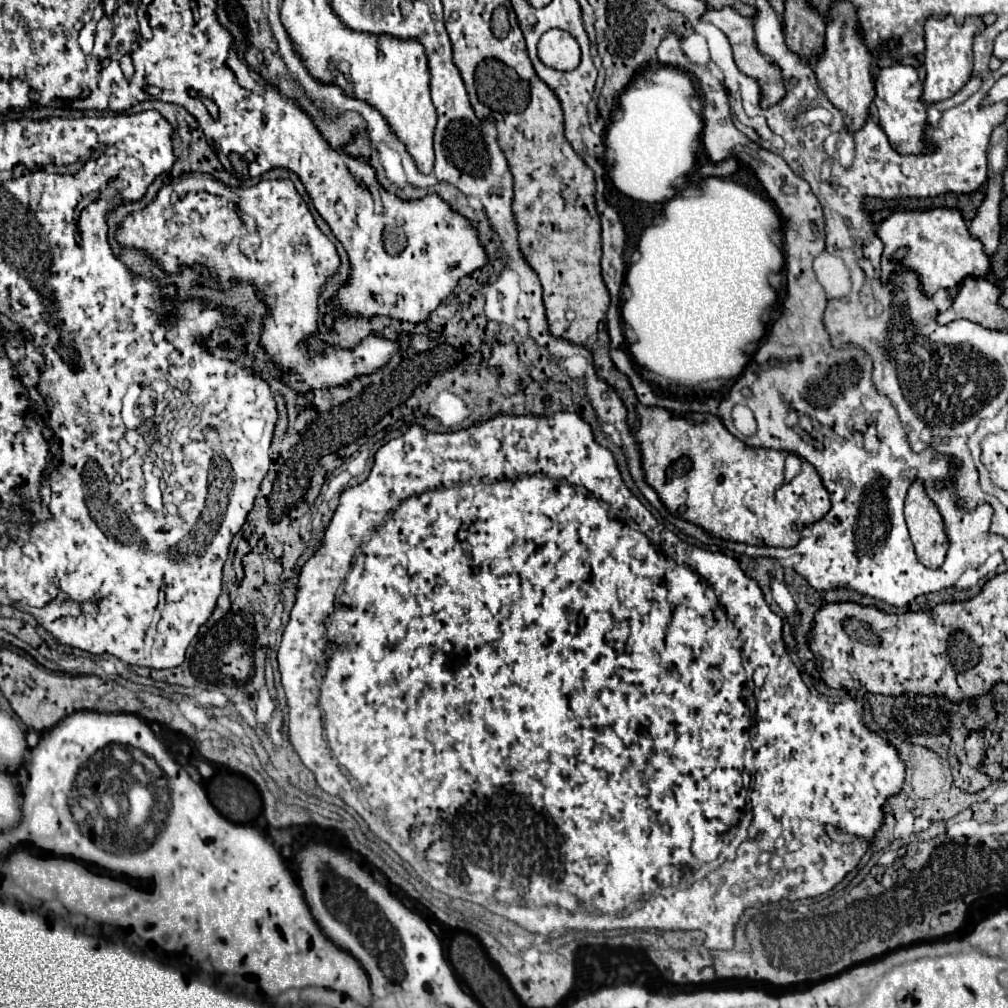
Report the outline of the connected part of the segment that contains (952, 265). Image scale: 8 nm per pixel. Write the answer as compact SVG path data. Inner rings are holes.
M928 209L928 211L904 211L894 213L878 227L878 237L884 243L882 255L882 279L886 281L892 271L914 269L920 273L922 291L932 297L942 287L956 287L966 277L982 277L990 271L990 257L984 253L982 243L970 235L968 223L958 209ZM898 247L908 247L906 261L898 267L890 257Z

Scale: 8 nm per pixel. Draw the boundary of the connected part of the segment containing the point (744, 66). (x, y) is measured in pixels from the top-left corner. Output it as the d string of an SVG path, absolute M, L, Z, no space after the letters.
M724 7L724 9L710 9L702 15L702 21L708 21L712 25L716 25L718 29L722 29L726 33L726 37L730 39L732 51L734 51L734 61L738 65L738 69L754 79L758 79L760 87L762 87L762 107L774 107L778 101L782 101L782 97L786 95L786 87L782 81L782 71L778 69L776 63L768 61L756 47L754 41L754 19L750 17L742 17L738 11Z

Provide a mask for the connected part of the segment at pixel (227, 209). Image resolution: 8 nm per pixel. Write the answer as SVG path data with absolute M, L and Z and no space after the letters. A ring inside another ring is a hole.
M264 179L254 187L240 187L236 189L236 195L240 197L236 205L226 197L212 195L208 191L188 193L170 205L170 195L174 193L172 185L174 181L166 183L156 193L152 203L124 217L116 229L116 241L120 247L146 251L166 275L178 275L184 267L194 263L214 269L216 279L208 279L204 287L228 289L234 279L238 283L252 281L256 297L270 311L262 325L260 347L280 369L278 379L282 383L290 385L296 393L350 385L354 377L370 375L386 367L390 357L398 353L398 339L386 339L376 333L362 339L356 349L326 347L324 353L308 351L308 337L318 333L318 297L328 277L338 271L340 257L334 243L318 229L308 205L290 179ZM240 213L256 219L258 233L248 233ZM298 237L308 243L306 251L290 245ZM300 271L302 283L296 285L294 279L300 277Z

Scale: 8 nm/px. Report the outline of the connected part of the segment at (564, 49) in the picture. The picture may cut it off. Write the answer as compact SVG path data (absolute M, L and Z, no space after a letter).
M550 29L542 35L538 55L544 65L558 71L572 71L580 63L580 47L576 39L562 29Z

